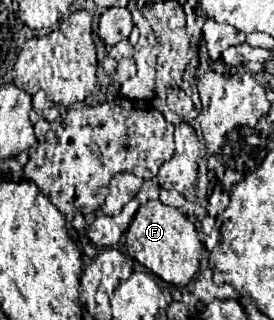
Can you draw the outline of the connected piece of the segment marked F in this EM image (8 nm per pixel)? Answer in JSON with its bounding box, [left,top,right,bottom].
[124,200,204,286]

